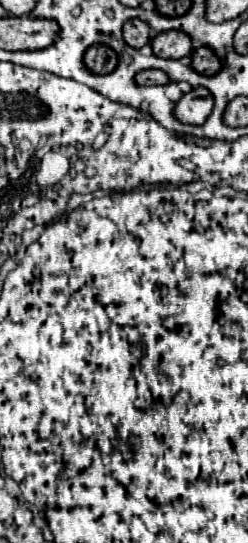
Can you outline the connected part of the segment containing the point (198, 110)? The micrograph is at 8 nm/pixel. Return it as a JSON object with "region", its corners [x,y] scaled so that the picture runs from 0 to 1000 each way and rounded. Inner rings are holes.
{"region":[[[798,158],[798,162],[774,162],[710,188],[702,214],[734,228],[815,228],[847,214],[855,199],[863,199],[863,180],[847,166]]]}

